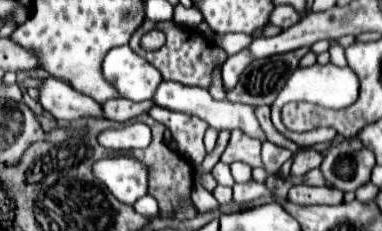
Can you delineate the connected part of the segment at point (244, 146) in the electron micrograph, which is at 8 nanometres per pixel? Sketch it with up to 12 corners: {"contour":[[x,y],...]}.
{"contour":[[232,130],[220,161],[262,166],[260,140]]}

